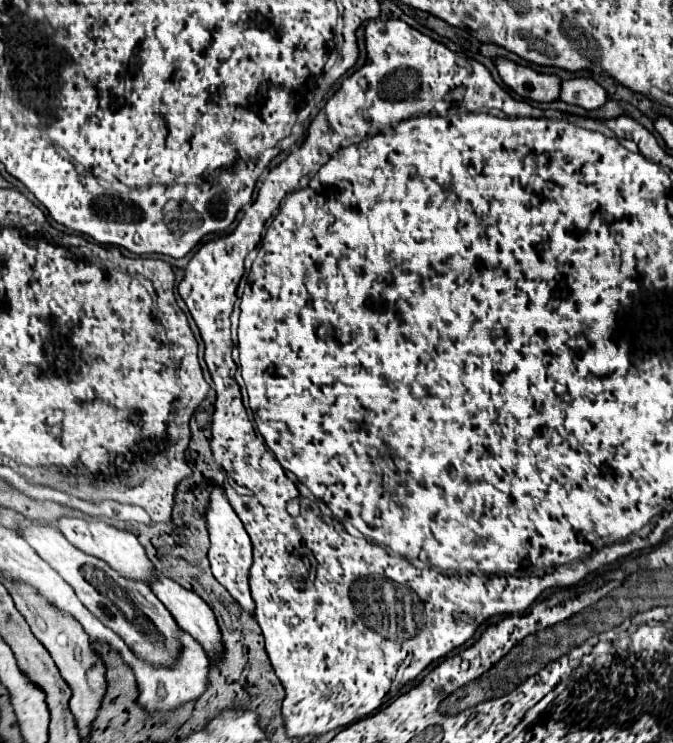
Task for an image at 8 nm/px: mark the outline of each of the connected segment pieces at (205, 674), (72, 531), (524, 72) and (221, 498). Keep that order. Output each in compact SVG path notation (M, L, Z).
M185 632L181 636L181 648L183 648L181 660L171 668L153 668L145 664L145 712L149 714L175 712L183 704L195 702L205 694L209 686L209 668L211 668L205 652L201 652L201 646Z
M61 518L57 522L57 528L61 530L61 534L71 542L75 544L79 550L95 556L95 558L101 558L103 562L107 562L115 572L119 572L121 576L129 576L133 580L139 580L143 582L145 586L151 586L151 580L155 578L155 566L153 562L147 558L147 552L145 548L141 546L141 542L137 540L135 534L131 532L123 532L123 530L117 530L101 520L77 520L77 518Z
M505 56L495 58L495 66L505 86L509 86L521 98L537 102L551 102L559 98L561 80L557 74L545 74L545 72L535 72L533 68L523 68Z
M221 488L213 490L205 520L207 520L207 528L209 528L209 538L211 538L209 562L211 562L213 576L229 590L229 594L239 602L239 606L243 610L253 614L255 604L253 604L253 598L249 592L249 568L253 564L253 546L251 546L251 540L249 540L239 516L231 508L231 504Z

